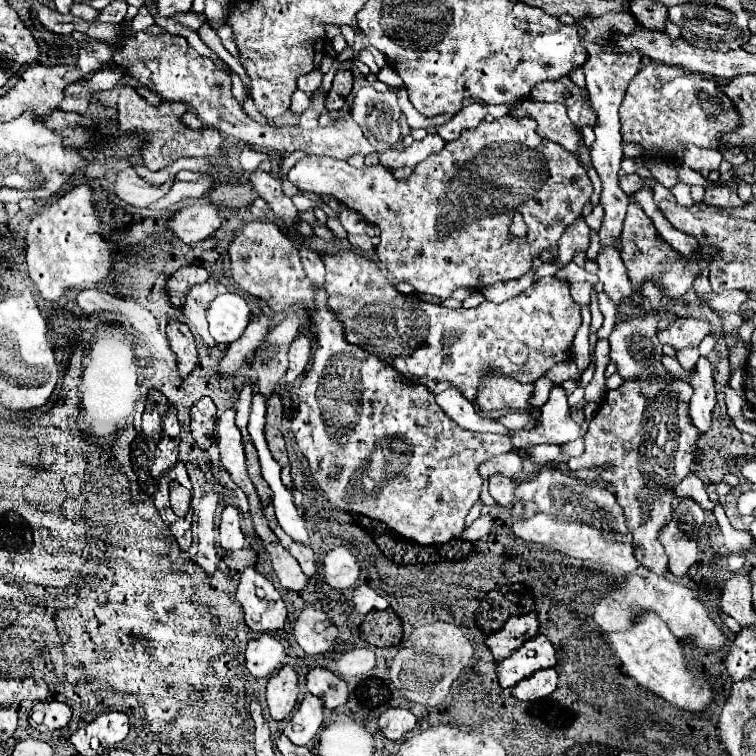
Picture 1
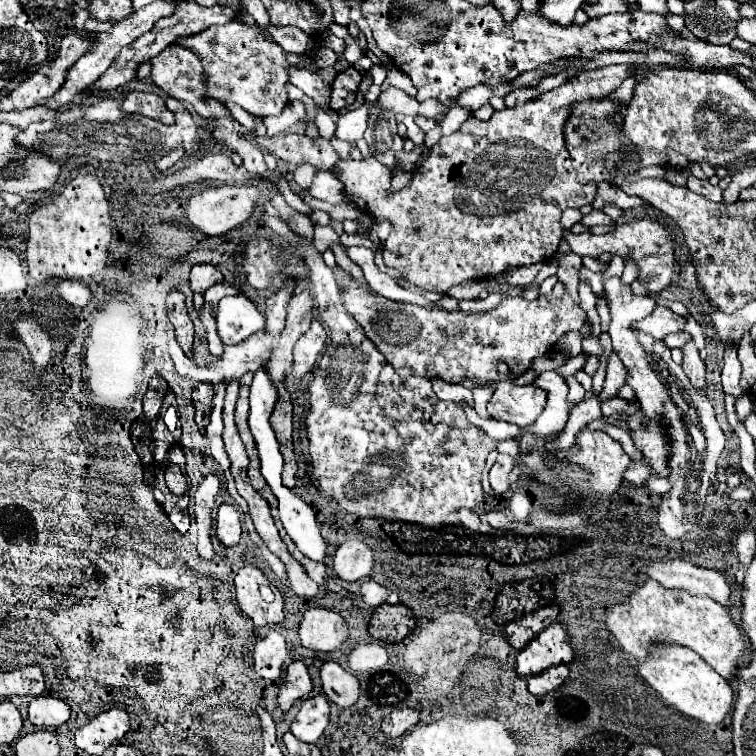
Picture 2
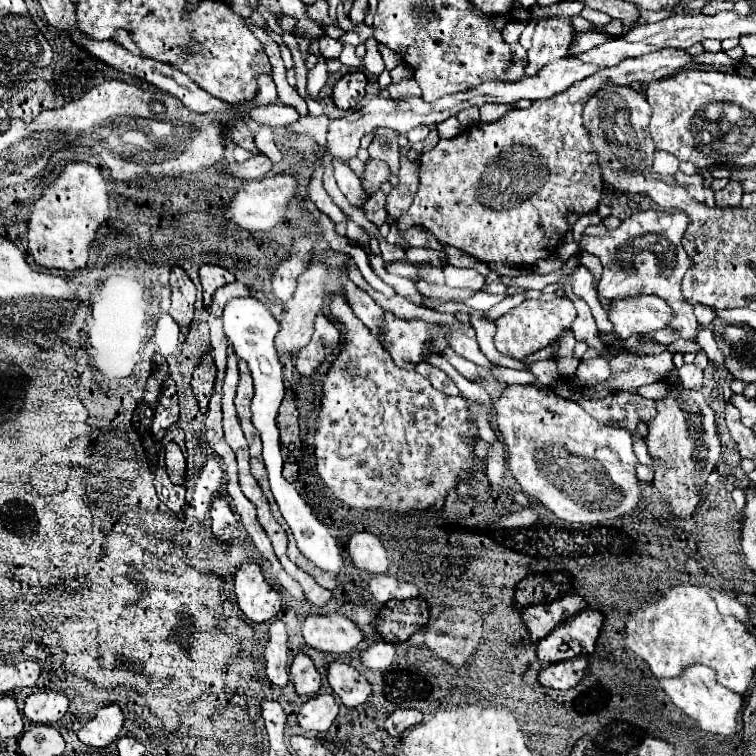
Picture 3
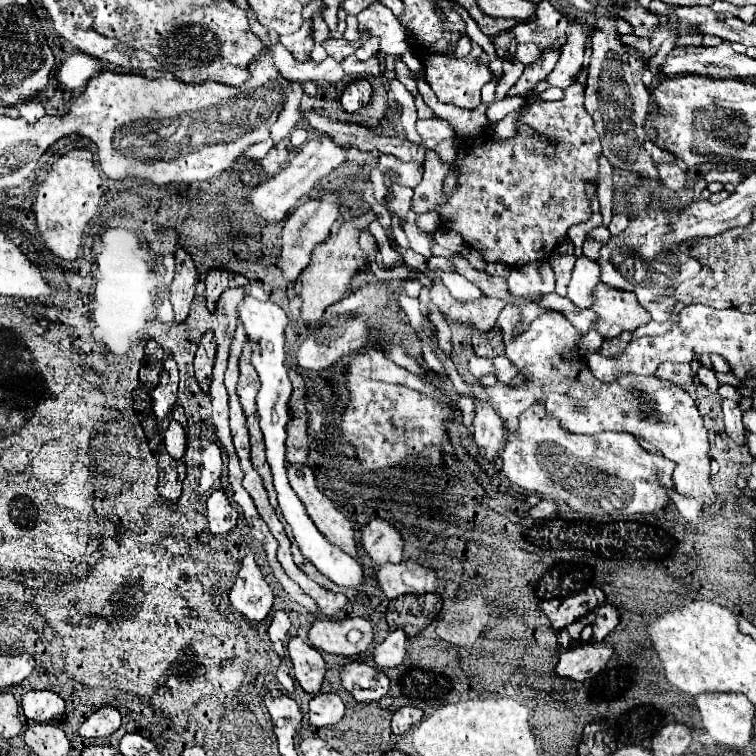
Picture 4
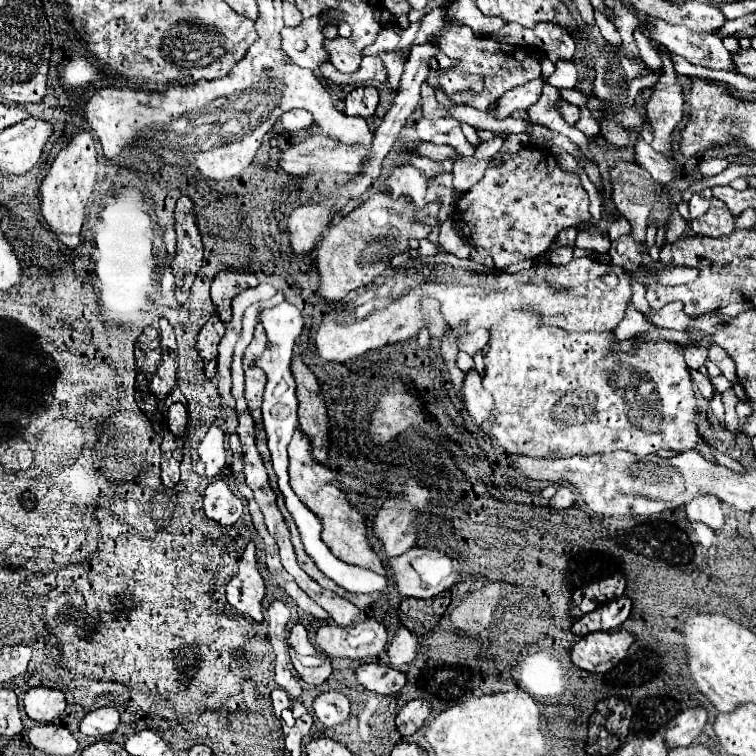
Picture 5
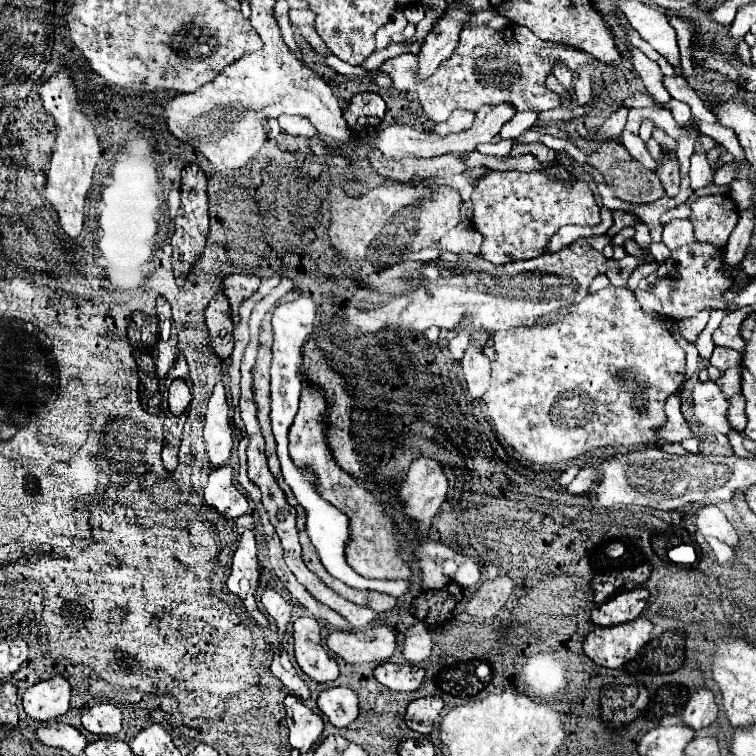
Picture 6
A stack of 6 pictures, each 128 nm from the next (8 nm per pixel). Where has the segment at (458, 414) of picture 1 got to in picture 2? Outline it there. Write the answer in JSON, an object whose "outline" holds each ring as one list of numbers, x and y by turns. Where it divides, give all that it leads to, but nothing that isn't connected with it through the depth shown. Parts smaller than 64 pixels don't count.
{"outline":[[432,380,432,386,434,386,434,392,440,400,456,402,458,406,464,406,464,404,474,406,472,390,466,388,464,384,444,384,442,380]]}

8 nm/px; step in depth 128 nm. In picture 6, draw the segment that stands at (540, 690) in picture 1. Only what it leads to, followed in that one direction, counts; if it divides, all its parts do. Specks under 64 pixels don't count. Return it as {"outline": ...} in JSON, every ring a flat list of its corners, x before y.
{"outline":[[642,616,618,626,594,628,584,638,582,650,596,666,620,668,650,640,650,630,652,622]]}

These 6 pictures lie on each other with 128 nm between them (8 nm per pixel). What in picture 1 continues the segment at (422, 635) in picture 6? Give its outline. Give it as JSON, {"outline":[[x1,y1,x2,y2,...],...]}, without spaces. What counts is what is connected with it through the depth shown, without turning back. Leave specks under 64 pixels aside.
{"outline":[[358,648,344,652,336,660,336,672,340,678,350,678,350,676,360,676,368,670,372,670,376,664,376,656,370,648]]}

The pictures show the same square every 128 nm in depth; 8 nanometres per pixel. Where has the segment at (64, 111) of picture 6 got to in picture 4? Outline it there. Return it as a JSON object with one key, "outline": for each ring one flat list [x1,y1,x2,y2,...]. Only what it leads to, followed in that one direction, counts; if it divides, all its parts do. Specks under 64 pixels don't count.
{"outline":[[78,148,78,150,68,152,66,156,58,158,56,164,52,166,52,170,48,172,46,180,40,184,36,200,34,200,34,208,32,208,36,216,40,242,54,256,58,256,62,260,76,260,86,224,98,212,102,196,104,196,102,178,100,178,92,152]]}

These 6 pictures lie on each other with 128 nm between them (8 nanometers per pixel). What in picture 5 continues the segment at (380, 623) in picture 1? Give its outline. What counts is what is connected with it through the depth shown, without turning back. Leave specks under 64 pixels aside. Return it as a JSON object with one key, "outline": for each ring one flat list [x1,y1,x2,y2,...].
{"outline":[[442,592,440,596,434,596,428,600,402,598,402,602,398,606,398,620,412,634,420,636,420,634,432,630,440,622,448,604,450,604,450,592]]}

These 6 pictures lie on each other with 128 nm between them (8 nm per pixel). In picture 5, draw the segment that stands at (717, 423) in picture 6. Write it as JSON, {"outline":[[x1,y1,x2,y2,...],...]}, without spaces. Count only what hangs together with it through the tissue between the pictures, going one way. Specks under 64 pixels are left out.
{"outline":[[690,368,690,378,696,384,700,394,710,400,712,398,712,382,710,382,710,378,702,376,698,370,692,370,692,368]]}

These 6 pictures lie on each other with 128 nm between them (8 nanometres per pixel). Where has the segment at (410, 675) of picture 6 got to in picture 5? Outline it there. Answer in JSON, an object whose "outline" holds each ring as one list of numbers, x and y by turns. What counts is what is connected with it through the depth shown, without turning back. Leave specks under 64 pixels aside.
{"outline":[[360,664,356,668,356,682,376,694,396,694,406,684,406,676,384,664]]}

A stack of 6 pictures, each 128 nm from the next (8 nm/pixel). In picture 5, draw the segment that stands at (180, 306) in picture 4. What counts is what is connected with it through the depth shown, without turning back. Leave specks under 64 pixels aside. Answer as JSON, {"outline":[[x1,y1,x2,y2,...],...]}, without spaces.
{"outline":[[180,196,174,218,176,218,176,234,178,234,178,246,176,256,172,262,172,272,176,278,176,300,178,304,184,304,190,286,196,278,196,272,202,266,202,238,200,230,196,228,196,220,192,214,194,206,188,196]]}

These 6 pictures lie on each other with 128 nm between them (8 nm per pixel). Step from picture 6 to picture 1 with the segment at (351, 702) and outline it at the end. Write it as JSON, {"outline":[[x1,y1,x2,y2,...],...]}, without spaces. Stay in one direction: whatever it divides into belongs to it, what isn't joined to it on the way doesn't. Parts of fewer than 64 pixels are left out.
{"outline":[[306,694,306,698,300,702,300,708,294,712,294,716,286,722,284,734,298,746,308,746,324,720,324,708,316,696]]}

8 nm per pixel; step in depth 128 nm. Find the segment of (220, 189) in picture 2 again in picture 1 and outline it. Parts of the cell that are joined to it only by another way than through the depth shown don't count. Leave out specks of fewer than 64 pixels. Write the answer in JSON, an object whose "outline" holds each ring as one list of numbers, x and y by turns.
{"outline":[[210,198,194,202,178,210,168,220,168,230,184,244,196,244,218,230,222,220,218,218,218,204]]}

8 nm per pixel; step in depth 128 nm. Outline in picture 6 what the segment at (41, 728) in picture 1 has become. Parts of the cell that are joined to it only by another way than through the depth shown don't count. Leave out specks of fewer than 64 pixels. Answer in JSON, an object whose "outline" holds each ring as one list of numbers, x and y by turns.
{"outline":[[54,676,46,682,38,682,24,692,22,706,26,714,40,722,56,720,66,714,70,700,70,684,62,676]]}

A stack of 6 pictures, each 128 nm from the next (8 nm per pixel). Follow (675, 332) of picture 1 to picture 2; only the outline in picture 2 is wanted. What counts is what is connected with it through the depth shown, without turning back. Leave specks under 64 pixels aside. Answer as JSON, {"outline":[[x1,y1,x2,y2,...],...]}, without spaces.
{"outline":[[658,306,654,308,652,316,646,316,644,320,640,320,640,324,636,324,636,328,644,330,646,334,650,334,652,338,658,338,658,340,664,340,668,334,674,334,674,332,682,332,682,326,684,326,684,318,674,314,672,310,668,310,666,306]]}

